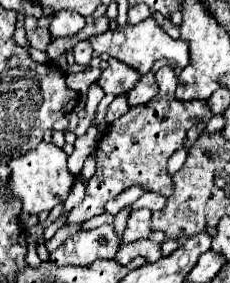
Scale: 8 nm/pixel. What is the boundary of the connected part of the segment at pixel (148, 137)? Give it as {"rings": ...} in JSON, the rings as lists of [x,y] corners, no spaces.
{"rings":[[[161,67],[155,79],[159,93],[147,105],[131,107],[123,117],[113,121],[109,131],[101,137],[97,147],[97,171],[87,183],[85,199],[69,211],[65,225],[81,225],[93,215],[105,213],[105,203],[133,185],[143,185],[147,191],[167,197],[173,193],[173,181],[167,175],[167,159],[183,147],[189,127],[193,127],[193,123],[207,123],[213,111],[205,101],[179,101],[175,97],[177,75],[171,67]]]}

